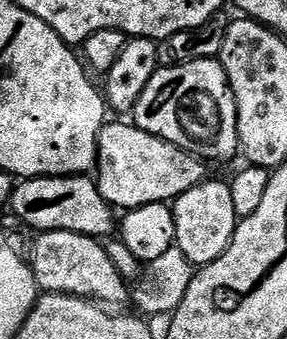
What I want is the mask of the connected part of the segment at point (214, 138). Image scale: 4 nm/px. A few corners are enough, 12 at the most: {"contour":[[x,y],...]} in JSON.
{"contour":[[213,58],[164,65],[134,125],[208,163],[238,155],[237,104]]}

